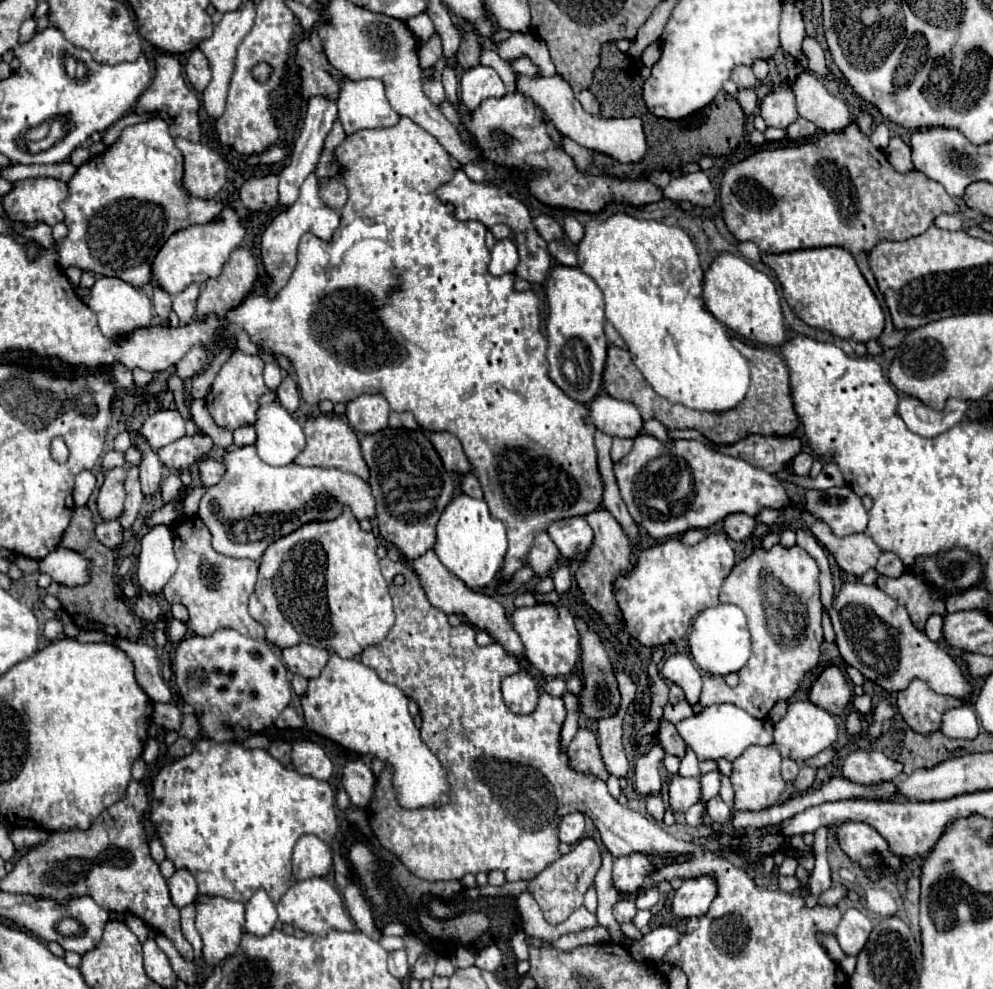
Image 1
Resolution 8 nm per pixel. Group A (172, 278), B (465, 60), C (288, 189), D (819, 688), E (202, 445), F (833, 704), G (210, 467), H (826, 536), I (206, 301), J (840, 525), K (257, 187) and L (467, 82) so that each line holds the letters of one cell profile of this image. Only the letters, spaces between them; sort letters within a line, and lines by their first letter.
A
B
C
D F
E
G
H
I
J
K
L

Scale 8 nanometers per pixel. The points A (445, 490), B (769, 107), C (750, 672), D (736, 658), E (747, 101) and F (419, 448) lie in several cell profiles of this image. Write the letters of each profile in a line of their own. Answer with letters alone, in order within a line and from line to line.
A F
B
C
D
E

